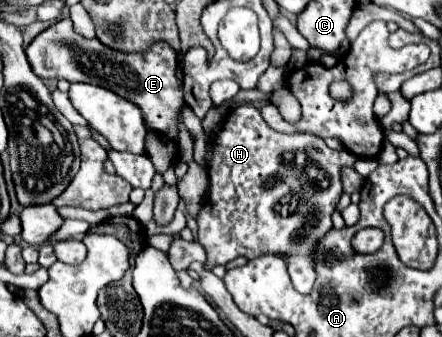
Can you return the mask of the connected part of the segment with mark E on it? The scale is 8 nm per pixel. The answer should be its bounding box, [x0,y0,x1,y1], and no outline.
[27,19,183,139]

